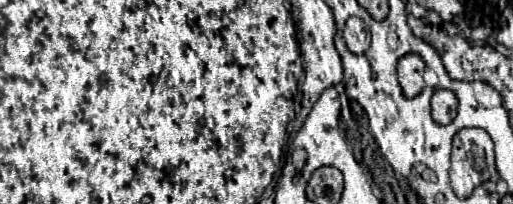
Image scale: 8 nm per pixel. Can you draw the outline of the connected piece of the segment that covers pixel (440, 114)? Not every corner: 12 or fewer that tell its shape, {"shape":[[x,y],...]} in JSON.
{"shape":[[450,90],[432,96],[432,118],[450,124],[456,116],[458,98]]}

